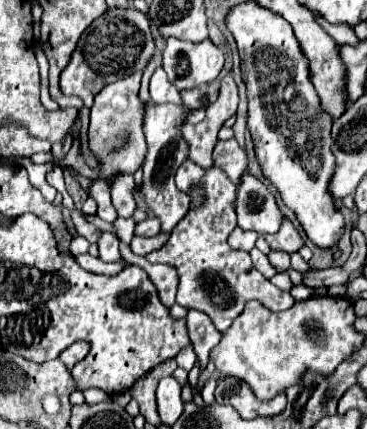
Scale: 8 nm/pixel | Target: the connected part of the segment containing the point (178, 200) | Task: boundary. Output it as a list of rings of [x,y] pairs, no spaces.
[[[151,104],[147,106],[145,112],[145,140],[149,146],[145,164],[143,164],[143,188],[141,194],[147,202],[147,208],[161,220],[161,232],[171,232],[181,218],[185,218],[185,214],[189,212],[189,196],[185,192],[181,192],[175,186],[175,170],[177,166],[181,166],[181,162],[185,162],[189,158],[187,154],[187,142],[181,140],[181,126],[187,120],[187,114],[191,112],[191,108],[179,104],[179,106],[171,106],[171,104]]]

